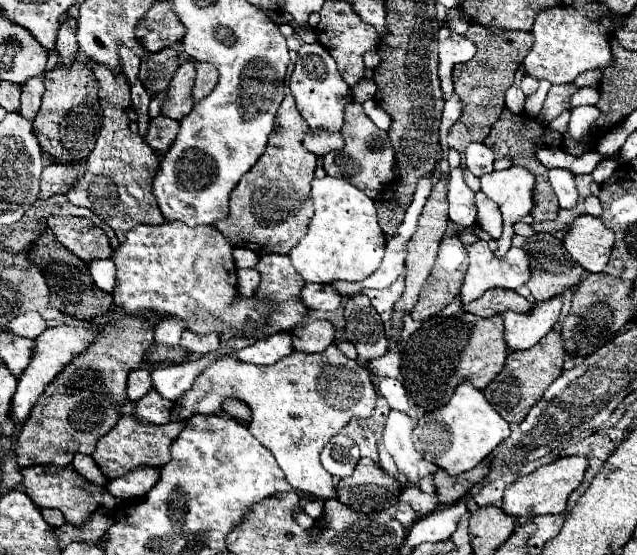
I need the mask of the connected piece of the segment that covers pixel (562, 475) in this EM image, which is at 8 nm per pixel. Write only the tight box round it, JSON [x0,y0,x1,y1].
[501,456,587,518]

